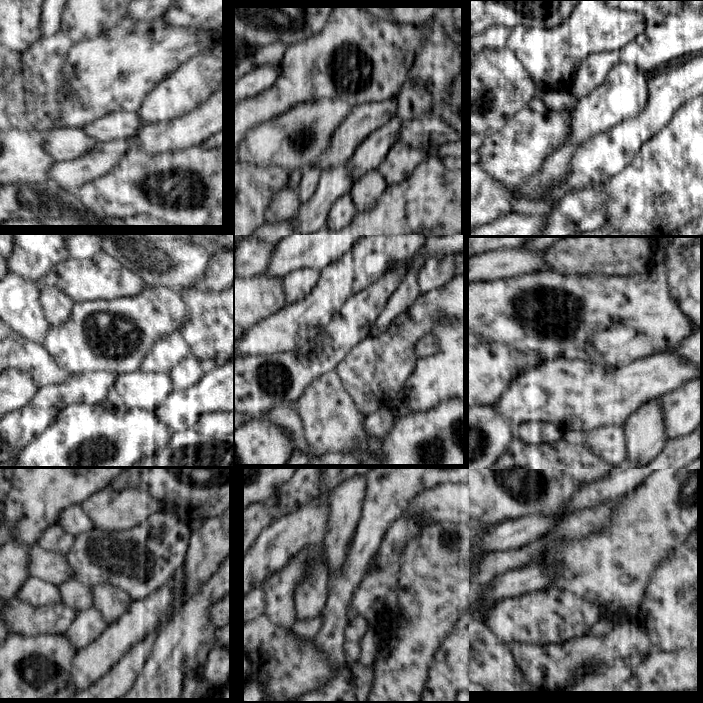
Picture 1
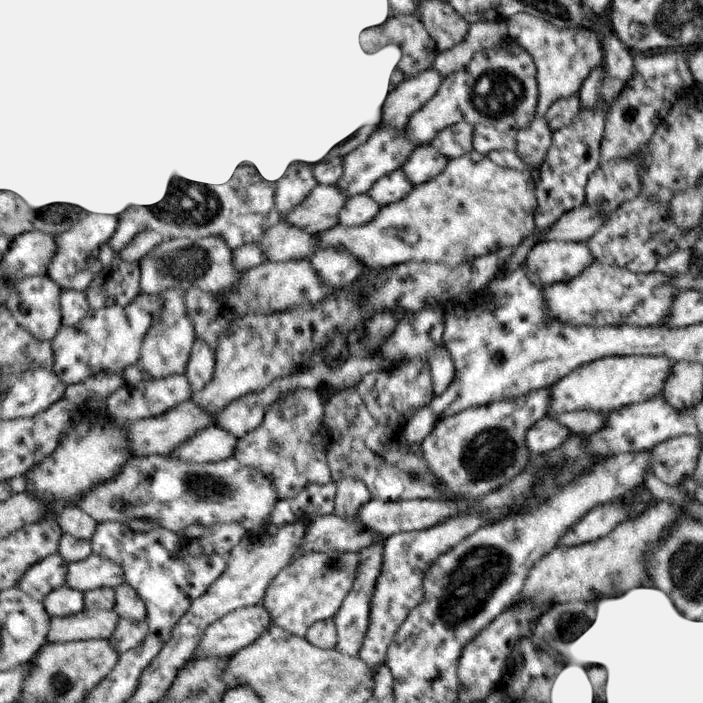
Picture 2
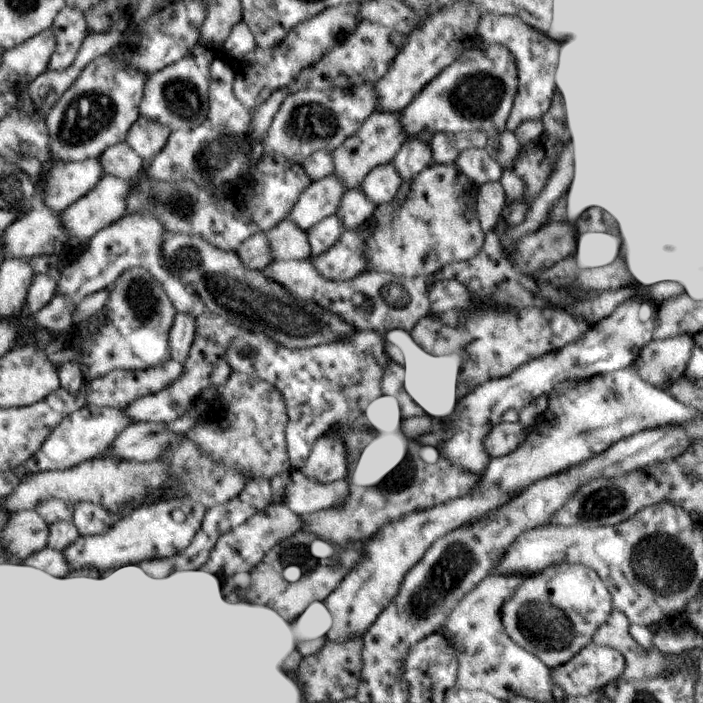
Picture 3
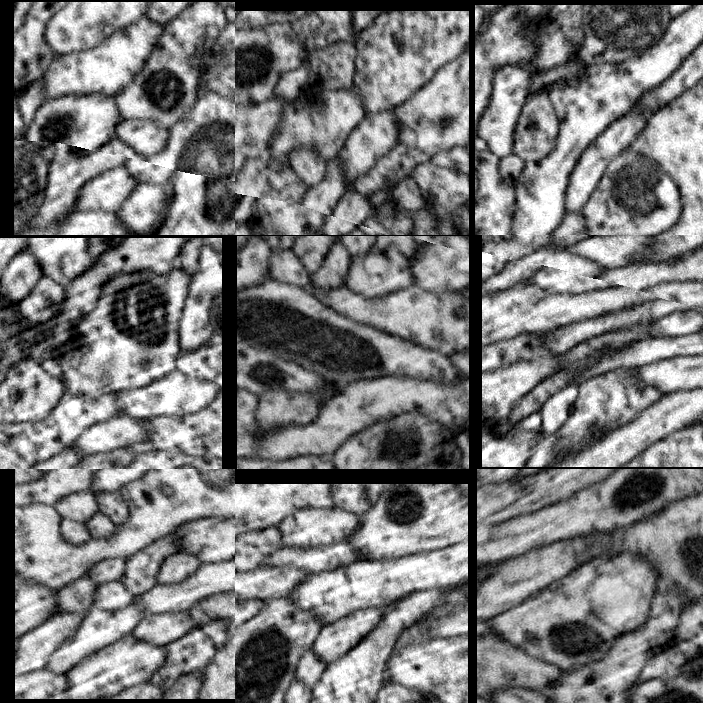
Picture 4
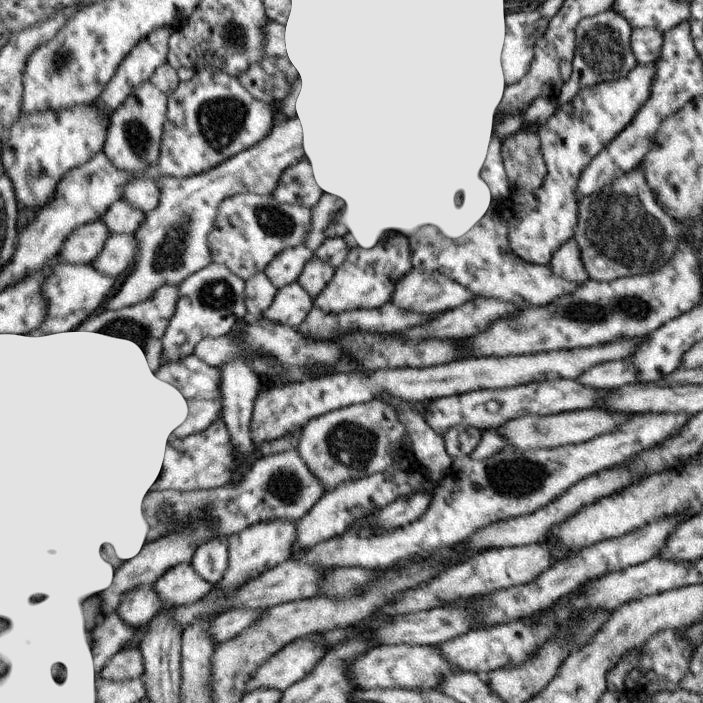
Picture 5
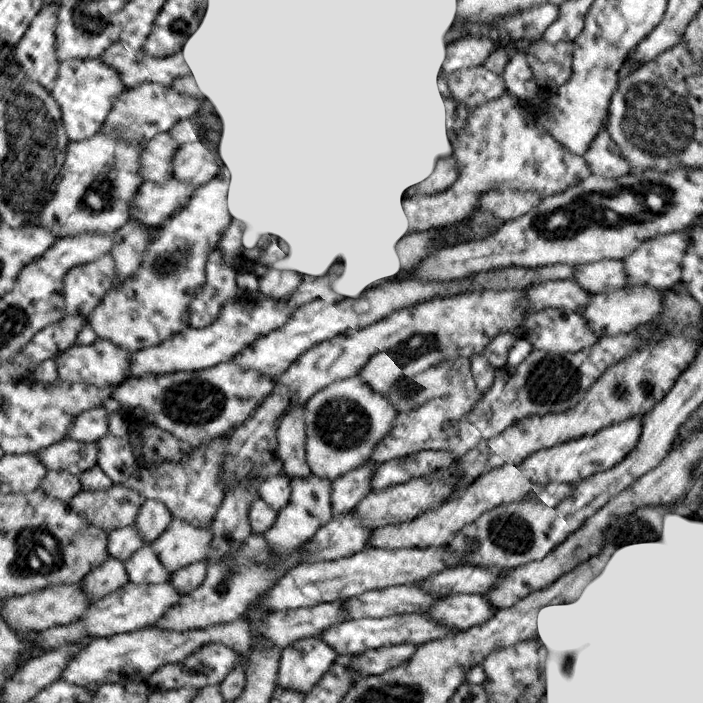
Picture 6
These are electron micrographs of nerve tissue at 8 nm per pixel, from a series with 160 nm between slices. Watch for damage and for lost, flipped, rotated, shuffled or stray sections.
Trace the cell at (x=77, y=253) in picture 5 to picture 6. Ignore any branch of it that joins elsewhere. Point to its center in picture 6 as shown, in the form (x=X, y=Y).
(x=158, y=164)

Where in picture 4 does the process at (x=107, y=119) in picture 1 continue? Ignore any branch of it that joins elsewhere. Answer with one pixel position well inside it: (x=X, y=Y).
(x=148, y=138)

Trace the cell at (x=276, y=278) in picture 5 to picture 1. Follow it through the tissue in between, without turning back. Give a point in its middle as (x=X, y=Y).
(x=253, y=258)

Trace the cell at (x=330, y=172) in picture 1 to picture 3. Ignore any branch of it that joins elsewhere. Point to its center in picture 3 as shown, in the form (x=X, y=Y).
(x=377, y=141)

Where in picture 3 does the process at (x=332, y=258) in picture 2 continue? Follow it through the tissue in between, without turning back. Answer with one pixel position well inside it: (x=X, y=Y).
(x=341, y=263)

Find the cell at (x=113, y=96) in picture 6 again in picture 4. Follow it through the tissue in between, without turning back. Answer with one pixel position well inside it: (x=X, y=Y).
(x=108, y=69)

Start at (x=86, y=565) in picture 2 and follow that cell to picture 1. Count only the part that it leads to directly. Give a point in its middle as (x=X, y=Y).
(x=55, y=568)

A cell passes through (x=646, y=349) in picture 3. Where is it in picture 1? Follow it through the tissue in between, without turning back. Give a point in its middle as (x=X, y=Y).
(x=645, y=438)

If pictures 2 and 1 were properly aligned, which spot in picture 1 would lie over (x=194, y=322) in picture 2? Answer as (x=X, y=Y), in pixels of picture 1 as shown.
(x=191, y=315)

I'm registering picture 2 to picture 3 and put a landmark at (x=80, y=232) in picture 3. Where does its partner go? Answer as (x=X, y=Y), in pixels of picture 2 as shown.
(x=108, y=233)

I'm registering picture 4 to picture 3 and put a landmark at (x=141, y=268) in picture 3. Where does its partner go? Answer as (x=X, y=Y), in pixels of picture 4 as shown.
(x=140, y=287)

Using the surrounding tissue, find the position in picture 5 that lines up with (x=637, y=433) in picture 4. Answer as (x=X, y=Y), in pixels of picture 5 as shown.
(x=596, y=480)

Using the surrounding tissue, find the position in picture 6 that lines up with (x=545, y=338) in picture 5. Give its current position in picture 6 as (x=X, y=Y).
(x=580, y=236)

